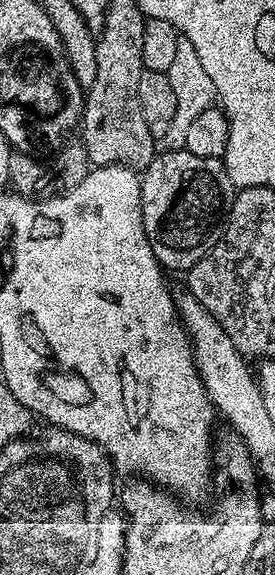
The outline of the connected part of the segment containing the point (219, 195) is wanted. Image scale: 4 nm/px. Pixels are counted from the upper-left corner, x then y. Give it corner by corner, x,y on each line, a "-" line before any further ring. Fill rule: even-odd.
166,149
141,172
142,220
148,245
167,272
189,272
220,241
236,189
222,159
196,157
185,149

